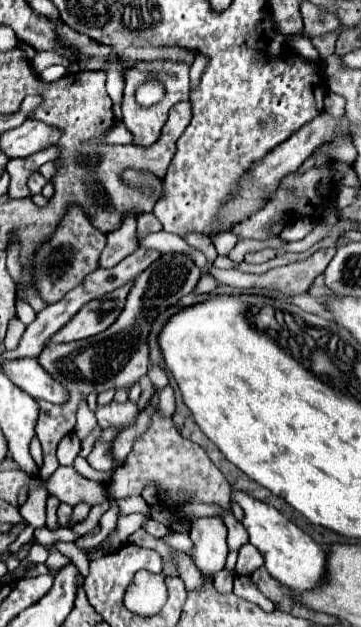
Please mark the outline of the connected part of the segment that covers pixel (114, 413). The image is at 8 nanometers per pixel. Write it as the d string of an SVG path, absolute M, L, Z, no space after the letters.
M112 400L112 402L96 408L96 418L98 418L98 424L102 428L108 428L108 426L128 426L128 424L134 422L136 416L138 416L138 408L132 402L118 404L118 402Z

